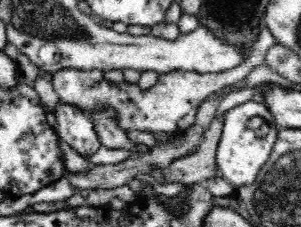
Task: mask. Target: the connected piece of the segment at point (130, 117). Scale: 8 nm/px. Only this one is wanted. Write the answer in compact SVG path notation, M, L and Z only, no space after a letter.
M267 27L261 30L258 38L253 41L253 46L248 58L246 58L239 66L232 68L233 70L225 70L221 74L199 74L197 72L186 72L185 70L173 70L173 72L165 72L160 74L158 82L149 90L142 90L138 84L128 84L125 81L121 84L111 84L104 78L104 74L99 70L81 71L74 70L73 68L61 68L58 72L53 73L53 79L51 84L53 85L55 92L59 96L59 100L68 105L75 105L79 109L83 109L87 115L95 110L105 107L105 109L115 109L117 113L117 123L119 127L125 130L125 132L131 132L132 130L140 130L150 133L180 133L191 128L193 122L195 122L195 116L197 116L197 108L203 98L207 98L209 94L219 92L225 89L227 86L235 85L242 82L251 71L254 70L259 64L263 64L266 52L271 48L273 44L277 44L274 36L269 32Z

